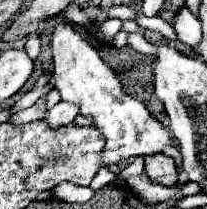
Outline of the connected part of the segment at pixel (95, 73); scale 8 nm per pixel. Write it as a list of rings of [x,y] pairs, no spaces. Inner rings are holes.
[[[59,22],[53,32],[53,76],[55,88],[61,94],[61,100],[79,104],[79,114],[93,120],[93,126],[101,130],[105,138],[105,154],[103,166],[117,164],[129,156],[153,156],[161,154],[167,146],[173,146],[171,132],[155,120],[143,102],[139,102],[133,94],[125,92],[117,74],[101,60],[97,48],[87,42],[79,32],[73,30],[73,24]]]

